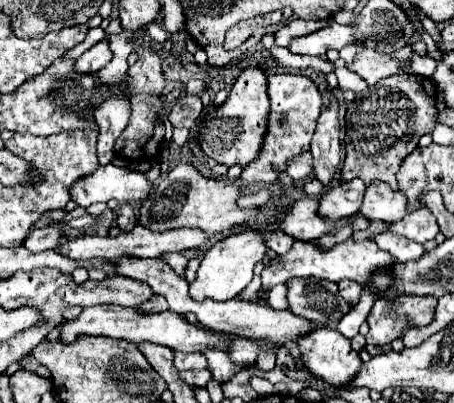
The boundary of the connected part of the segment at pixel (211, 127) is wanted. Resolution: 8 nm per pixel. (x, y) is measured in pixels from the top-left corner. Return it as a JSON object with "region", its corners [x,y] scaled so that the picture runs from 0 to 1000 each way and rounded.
{"region":[[[548,164],[540,169],[500,248],[474,268],[469,283],[456,283],[443,298],[443,318],[438,318],[438,362],[447,372],[447,382],[482,407],[496,412],[544,412],[548,402],[557,402],[575,372],[579,342],[588,333],[588,293],[593,293],[593,263],[597,248],[588,243],[588,184],[566,169],[566,164]]]}

